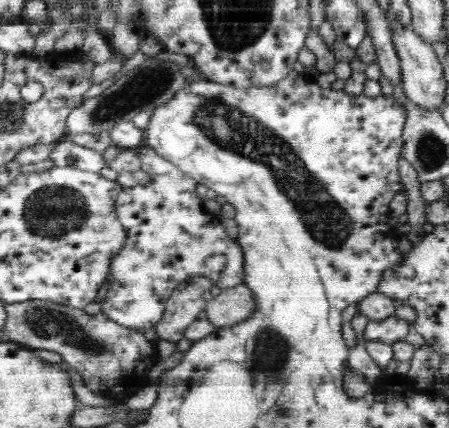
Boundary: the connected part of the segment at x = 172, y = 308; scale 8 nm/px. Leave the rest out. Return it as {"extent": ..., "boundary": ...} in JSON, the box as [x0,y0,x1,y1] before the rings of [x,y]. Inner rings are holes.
{"extent":[155,275,213,343],"boundary":[[[198,275],[180,283],[172,296],[168,297],[165,302],[165,309],[162,318],[155,324],[155,332],[158,340],[166,340],[177,343],[184,338],[184,330],[188,328],[196,319],[198,314],[205,310],[206,305],[212,300],[213,295],[210,293],[213,284],[208,277]]]}

